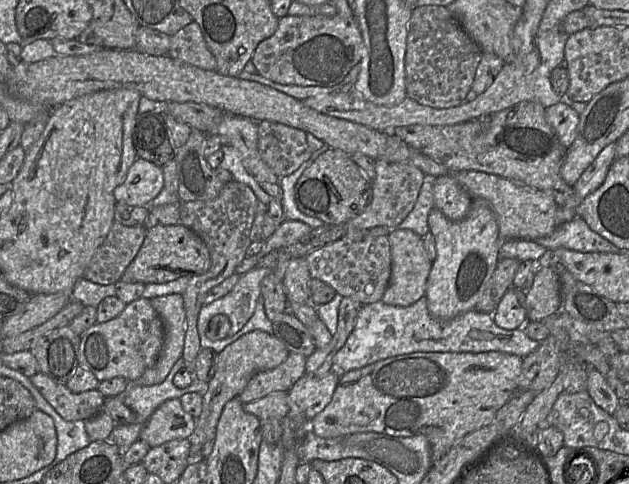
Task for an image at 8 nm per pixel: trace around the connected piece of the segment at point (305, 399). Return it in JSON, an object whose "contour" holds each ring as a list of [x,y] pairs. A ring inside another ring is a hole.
{"contour":[[[331,371],[324,376],[304,375],[288,390],[288,417],[292,420],[312,420],[329,404],[337,387],[340,373]]]}

